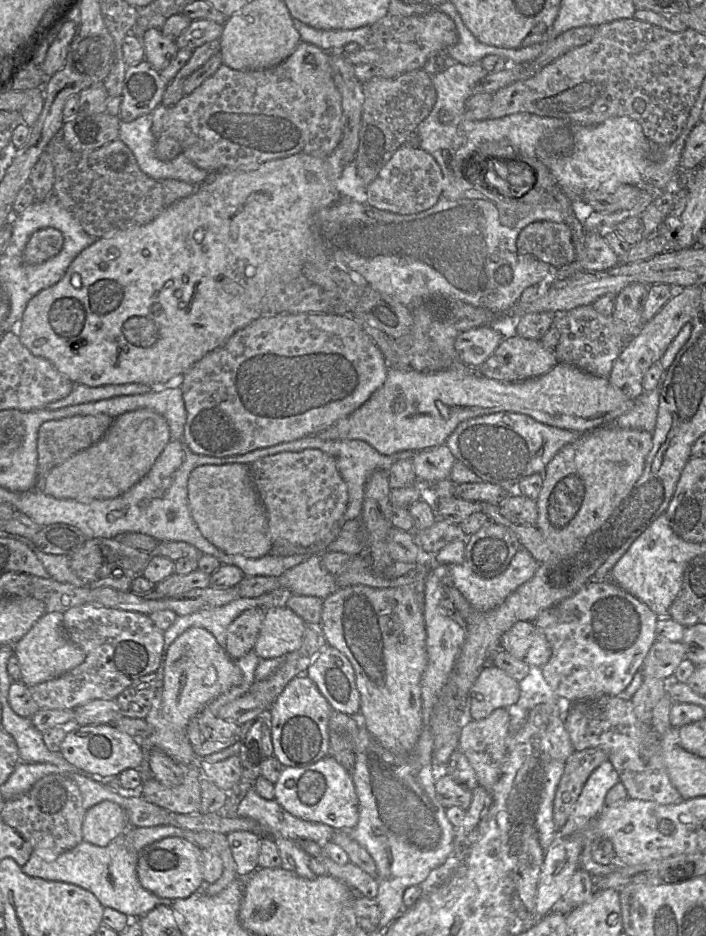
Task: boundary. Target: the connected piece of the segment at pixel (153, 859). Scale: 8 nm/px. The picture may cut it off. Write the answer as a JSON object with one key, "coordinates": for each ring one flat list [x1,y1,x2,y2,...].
{"coordinates":[[167,837,156,841,140,853,137,875,141,885,160,898,188,898,206,885,202,870,202,849,180,837]]}

